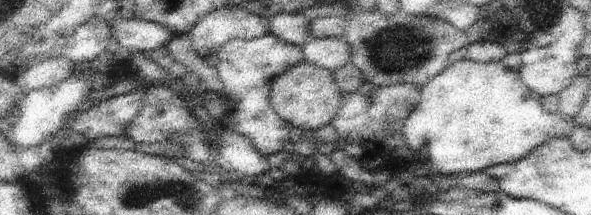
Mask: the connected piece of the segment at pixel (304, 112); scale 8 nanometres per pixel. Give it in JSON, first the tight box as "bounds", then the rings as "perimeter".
{"bounds":[270,61,342,133],"perimeter":[[[306,61],[288,67],[284,73],[277,75],[270,89],[270,99],[276,113],[303,133],[313,133],[320,127],[331,124],[342,109],[342,98],[342,92],[334,81],[333,72]]]}

